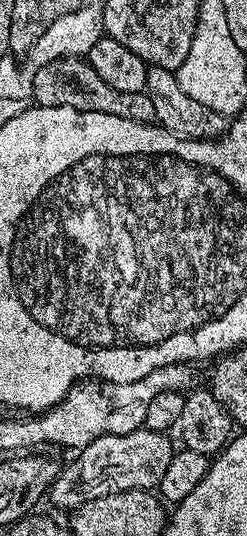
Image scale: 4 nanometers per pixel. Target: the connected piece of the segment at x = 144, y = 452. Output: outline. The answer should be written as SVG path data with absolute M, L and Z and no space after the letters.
M143 427L128 435L104 435L88 443L75 456L78 458L61 470L50 487L48 501L58 509L73 511L109 493L123 493L129 489L153 490L176 452L175 442L168 438L166 433Z

